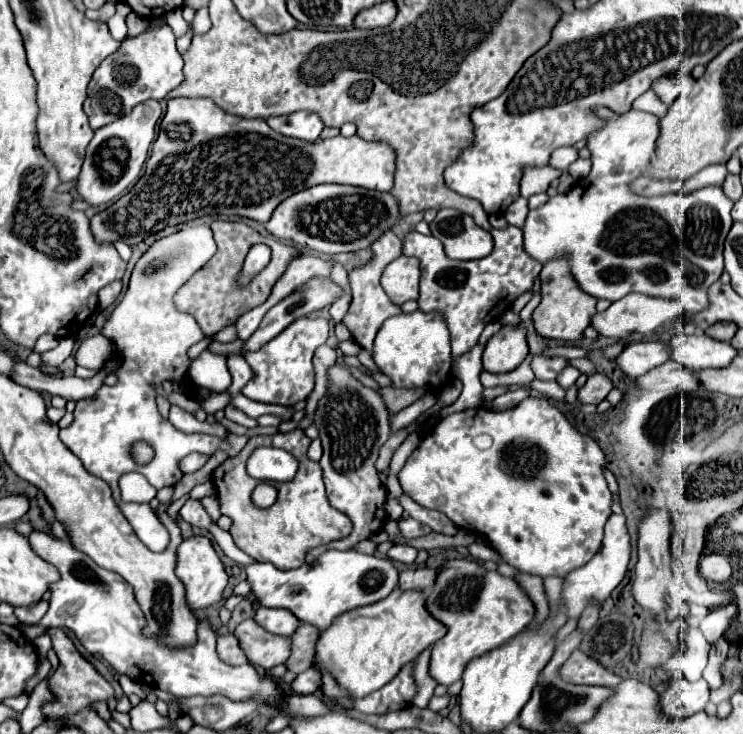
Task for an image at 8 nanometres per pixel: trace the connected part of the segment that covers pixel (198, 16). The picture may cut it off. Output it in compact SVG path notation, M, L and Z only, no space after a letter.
M203 7L201 10L197 10L197 12L195 12L195 18L193 18L194 34L203 34L203 32L210 30L211 27L212 23L208 14L208 8Z

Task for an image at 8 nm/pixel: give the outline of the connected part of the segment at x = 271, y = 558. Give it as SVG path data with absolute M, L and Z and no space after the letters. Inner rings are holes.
M299 428L285 434L277 432L273 436L251 436L245 448L235 458L225 460L211 474L213 484L217 488L221 514L227 514L233 518L233 526L229 532L235 544L249 556L257 558L259 562L277 564L279 570L291 570L301 566L305 560L305 552L309 552L311 548L319 544L345 538L353 530L353 524L349 524L349 518L329 504L325 486L323 486L321 466L307 458L309 444L311 440ZM255 446L279 446L287 450L289 454L293 454L299 462L297 476L277 486L277 500L269 508L257 508L251 500L251 492L257 486L257 480L245 472L245 462L249 454L255 450ZM223 486L225 486L225 498L223 498Z

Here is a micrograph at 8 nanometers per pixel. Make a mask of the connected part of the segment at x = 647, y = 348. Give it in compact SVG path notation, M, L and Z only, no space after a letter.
M647 340L647 342L633 342L623 348L623 352L615 358L617 368L625 376L641 376L651 368L669 360L669 344Z

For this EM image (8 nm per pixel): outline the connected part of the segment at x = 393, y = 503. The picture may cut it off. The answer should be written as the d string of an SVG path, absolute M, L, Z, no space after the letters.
M391 498L390 500L387 500L387 503L385 504L385 512L387 512L387 517L390 520L399 522L399 520L401 520L401 514L403 514L403 508L401 507L401 504L399 504L397 498Z

